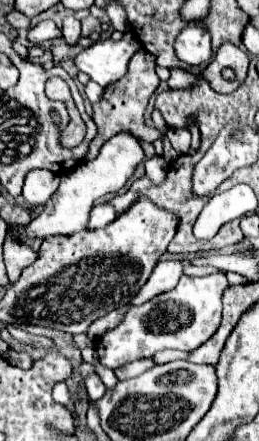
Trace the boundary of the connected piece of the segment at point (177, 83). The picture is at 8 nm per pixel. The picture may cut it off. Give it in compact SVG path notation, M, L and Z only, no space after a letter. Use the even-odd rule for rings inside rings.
M174 68L172 70L172 74L170 74L170 80L168 80L168 86L170 88L190 88L192 84L194 84L194 80L196 80L196 76L194 74L190 74L190 72L186 72L186 70L178 70L178 68Z

